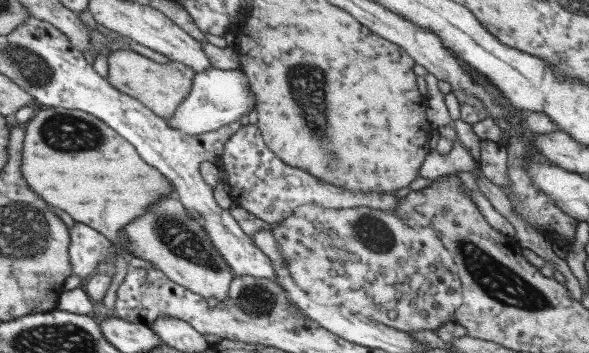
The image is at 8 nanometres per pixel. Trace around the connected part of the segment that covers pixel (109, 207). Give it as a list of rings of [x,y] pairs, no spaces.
[[[42,107],[24,126],[25,133],[21,144],[23,158],[19,167],[21,167],[21,177],[25,179],[27,186],[41,196],[47,204],[63,210],[74,222],[81,222],[105,235],[117,252],[117,258],[114,259],[115,273],[101,300],[103,306],[111,313],[111,309],[115,306],[115,292],[128,271],[127,262],[121,256],[119,246],[117,246],[117,230],[133,218],[145,214],[145,210],[159,198],[169,196],[169,192],[174,190],[173,185],[169,184],[169,179],[166,179],[159,171],[141,160],[129,142],[93,115],[82,113],[80,110]]]

